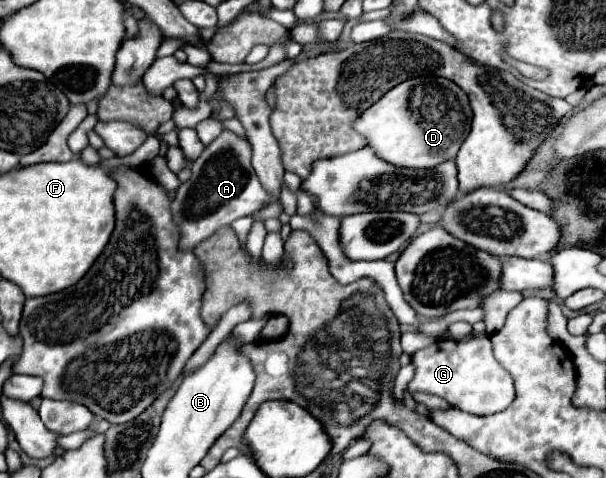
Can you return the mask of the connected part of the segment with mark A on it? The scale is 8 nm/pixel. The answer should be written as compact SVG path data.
M223 129L221 135L205 147L201 157L191 163L191 179L181 183L181 187L177 189L175 199L171 203L173 221L181 229L181 249L193 249L199 241L207 239L219 227L231 225L235 219L239 219L243 215L251 215L253 211L259 211L261 207L271 205L275 201L277 199L271 197L271 193L267 193L267 189L263 189L255 169L251 167L251 145L249 145L249 141L245 137L229 131L229 129Z

